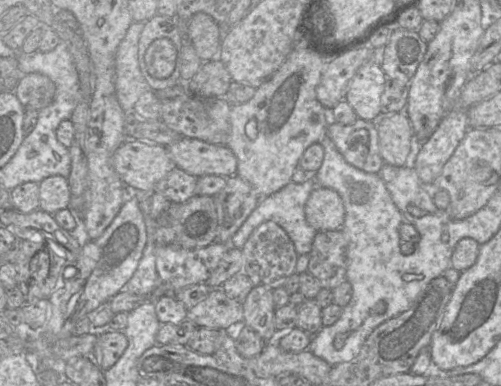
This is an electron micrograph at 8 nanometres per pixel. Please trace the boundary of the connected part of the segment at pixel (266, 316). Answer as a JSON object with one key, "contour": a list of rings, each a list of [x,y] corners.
{"contour":[[[253,286],[243,306],[243,324],[253,329],[265,342],[275,341],[280,335],[274,324],[275,304],[273,289]]]}

